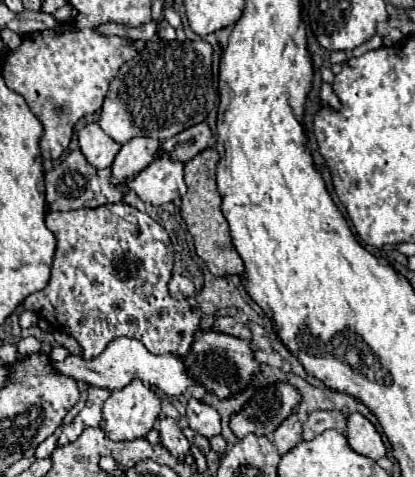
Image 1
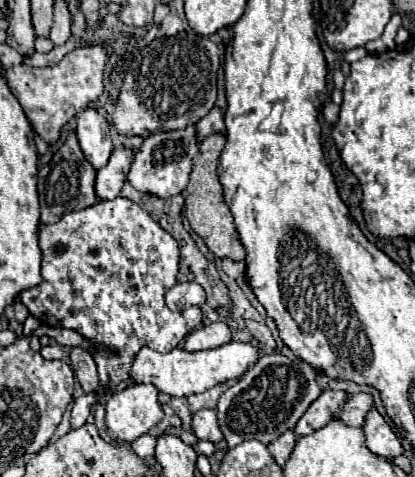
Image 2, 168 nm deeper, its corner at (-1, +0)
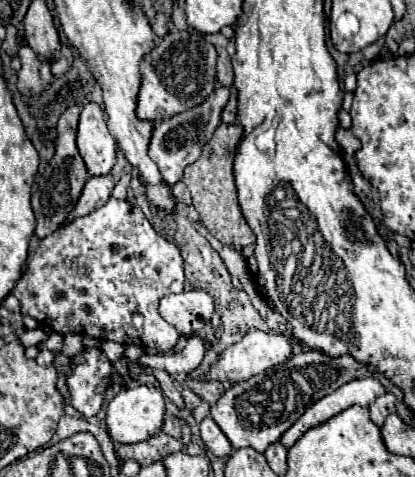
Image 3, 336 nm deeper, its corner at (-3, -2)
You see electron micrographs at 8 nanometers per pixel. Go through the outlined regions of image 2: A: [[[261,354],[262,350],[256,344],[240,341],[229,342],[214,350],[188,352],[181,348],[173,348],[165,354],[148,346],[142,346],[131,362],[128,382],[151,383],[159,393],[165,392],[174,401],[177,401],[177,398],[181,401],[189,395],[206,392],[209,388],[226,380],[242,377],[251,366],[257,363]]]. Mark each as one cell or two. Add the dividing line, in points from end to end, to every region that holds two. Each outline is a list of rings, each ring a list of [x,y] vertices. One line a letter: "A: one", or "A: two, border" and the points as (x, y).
A: one

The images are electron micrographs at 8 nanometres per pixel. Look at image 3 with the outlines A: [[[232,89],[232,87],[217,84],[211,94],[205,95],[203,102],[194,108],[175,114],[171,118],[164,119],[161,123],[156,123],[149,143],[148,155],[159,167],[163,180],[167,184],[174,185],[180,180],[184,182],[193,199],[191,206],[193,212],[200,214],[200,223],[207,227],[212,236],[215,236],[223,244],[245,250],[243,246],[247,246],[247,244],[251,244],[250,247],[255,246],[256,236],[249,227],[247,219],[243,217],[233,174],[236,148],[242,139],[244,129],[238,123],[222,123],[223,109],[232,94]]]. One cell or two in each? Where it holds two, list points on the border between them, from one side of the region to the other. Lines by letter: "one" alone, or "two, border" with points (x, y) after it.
A: two, border (222, 123), (202, 146), (198, 156), (184, 169), (181, 176), (182, 179)

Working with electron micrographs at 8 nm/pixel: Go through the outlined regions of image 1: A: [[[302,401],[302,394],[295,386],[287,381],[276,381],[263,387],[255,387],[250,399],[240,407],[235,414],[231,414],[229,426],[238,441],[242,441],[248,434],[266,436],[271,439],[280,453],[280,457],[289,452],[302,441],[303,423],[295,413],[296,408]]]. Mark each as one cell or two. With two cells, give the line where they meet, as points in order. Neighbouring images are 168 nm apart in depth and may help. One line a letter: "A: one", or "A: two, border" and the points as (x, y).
A: two, border (294, 413), (273, 432), (271, 439)

